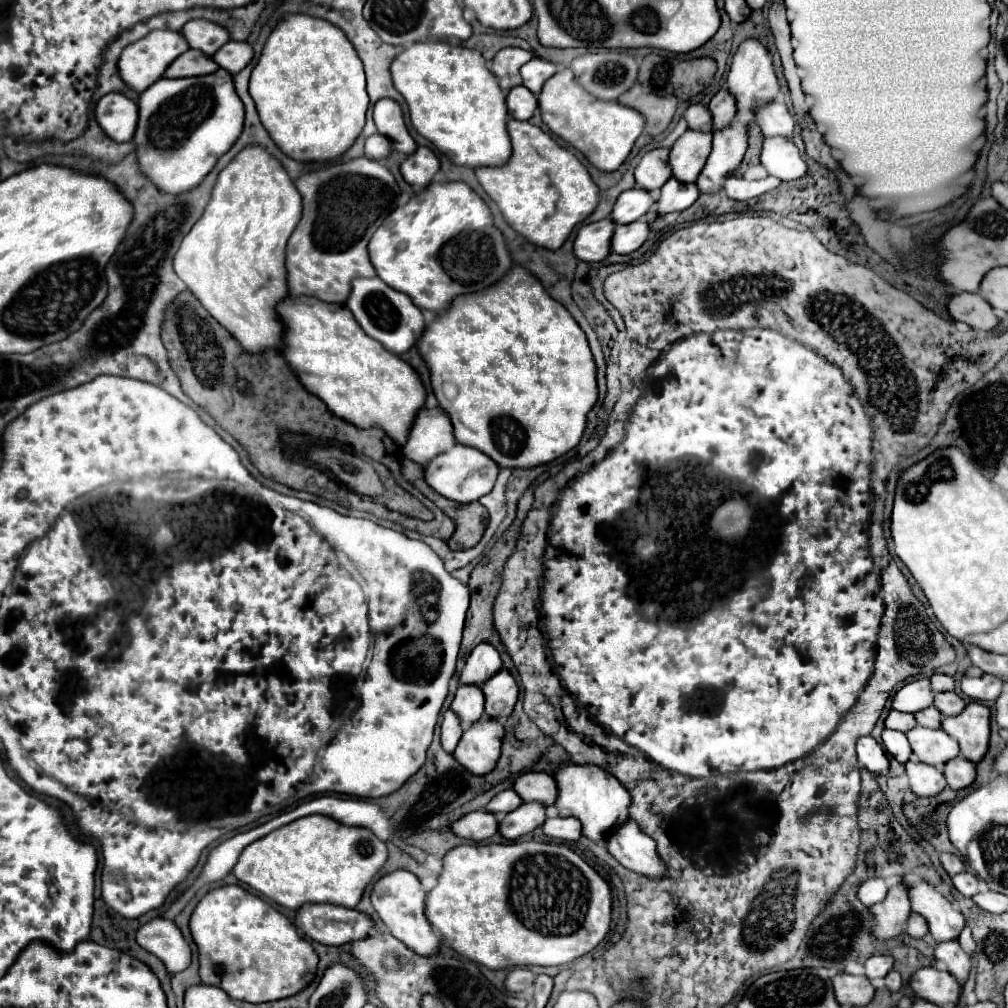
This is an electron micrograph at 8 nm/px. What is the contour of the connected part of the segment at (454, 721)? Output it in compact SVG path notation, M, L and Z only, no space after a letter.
M446 711L444 713L444 719L442 719L442 747L452 753L462 737L462 725L460 725L460 719L454 711Z

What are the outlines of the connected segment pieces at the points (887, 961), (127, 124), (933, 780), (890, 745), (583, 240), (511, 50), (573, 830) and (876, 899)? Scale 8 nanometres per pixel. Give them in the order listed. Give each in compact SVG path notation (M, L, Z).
M874 955L870 957L864 967L866 967L866 977L876 979L876 977L886 977L886 973L892 969L892 957L888 955Z
M108 93L96 103L96 121L100 129L116 143L134 137L138 121L138 105L122 93Z
M908 761L904 767L906 767L906 775L910 777L910 789L918 797L932 797L946 787L946 779L942 771L938 771L932 765Z
M884 729L882 731L882 743L886 747L886 751L898 761L898 763L906 763L910 757L910 743L906 739L904 733L900 731L892 731L892 729Z
M610 217L582 225L574 239L574 255L586 263L604 261L610 255L612 233L614 233L614 223Z
M506 47L506 49L500 49L496 53L494 63L492 63L492 73L496 75L502 91L508 91L516 85L522 85L520 67L524 63L528 63L530 59L532 59L532 53L524 51L520 47Z
M554 817L554 819L546 819L542 825L544 833L548 837L554 839L562 839L562 841L578 841L582 835L582 825L578 819L574 817Z
M868 879L868 881L864 881L864 883L860 885L860 889L858 889L858 899L860 899L866 907L870 907L870 905L874 905L874 903L880 903L880 901L886 897L886 891L888 891L888 887L886 887L884 879Z

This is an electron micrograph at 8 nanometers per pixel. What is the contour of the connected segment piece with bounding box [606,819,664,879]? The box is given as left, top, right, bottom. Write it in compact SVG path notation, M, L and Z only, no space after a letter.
M628 819L606 837L608 851L628 869L646 877L660 879L664 875L664 863L656 853L656 843L640 831L638 823Z

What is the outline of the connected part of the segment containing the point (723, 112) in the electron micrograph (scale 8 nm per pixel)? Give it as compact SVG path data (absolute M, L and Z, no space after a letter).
M718 91L714 95L714 99L708 105L710 115L712 115L712 131L722 131L724 127L728 127L734 117L736 117L736 105L734 99L728 91Z

